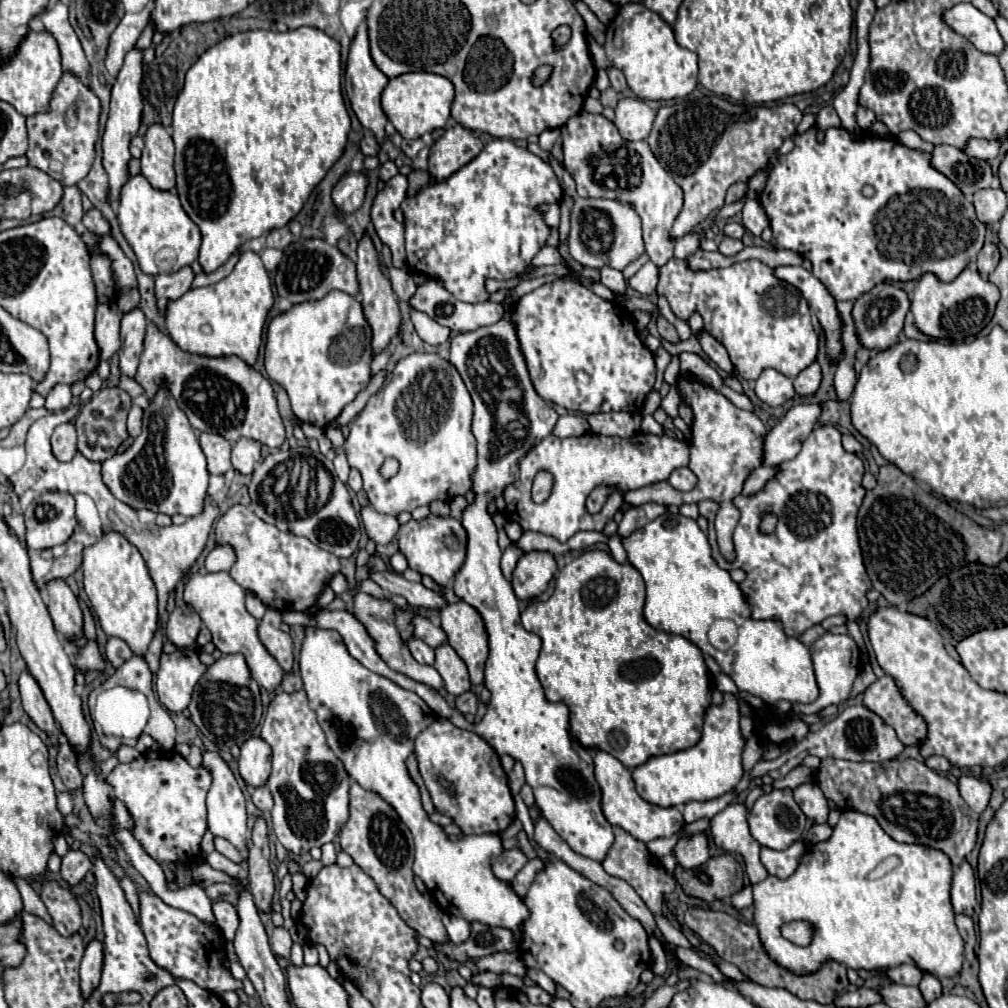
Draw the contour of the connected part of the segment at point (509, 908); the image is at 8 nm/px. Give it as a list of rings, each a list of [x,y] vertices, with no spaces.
[[[306,626],[298,662],[310,708],[316,712],[330,750],[362,788],[382,794],[398,810],[414,836],[414,874],[424,880],[430,894],[440,902],[438,906],[446,914],[460,916],[468,922],[506,926],[510,930],[526,922],[530,916],[528,906],[514,894],[510,884],[498,882],[490,870],[490,864],[504,852],[500,836],[473,835],[473,840],[448,842],[422,808],[418,788],[410,780],[404,760],[414,752],[416,736],[436,718],[430,706],[418,694],[400,688],[352,658],[336,630]]]

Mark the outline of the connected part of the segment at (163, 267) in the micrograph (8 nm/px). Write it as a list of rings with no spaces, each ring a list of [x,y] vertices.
[[[142,174],[132,176],[122,188],[118,220],[120,230],[132,246],[142,272],[148,276],[174,274],[180,268],[190,266],[198,258],[200,230],[194,222],[190,222],[188,214],[182,210],[178,196],[174,192],[154,190]]]

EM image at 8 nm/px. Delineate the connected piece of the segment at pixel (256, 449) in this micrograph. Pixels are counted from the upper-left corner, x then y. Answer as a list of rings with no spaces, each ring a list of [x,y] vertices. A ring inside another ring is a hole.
[[[240,438],[232,448],[232,466],[242,476],[252,476],[256,464],[260,462],[260,444],[250,438]]]

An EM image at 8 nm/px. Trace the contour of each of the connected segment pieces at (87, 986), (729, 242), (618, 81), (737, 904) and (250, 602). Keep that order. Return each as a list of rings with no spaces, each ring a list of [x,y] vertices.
[[[90,942],[86,946],[86,952],[84,952],[84,958],[80,964],[80,990],[82,990],[84,1000],[88,1000],[92,996],[92,992],[98,988],[100,978],[102,978],[102,966],[104,966],[102,944]]]
[[[724,238],[722,242],[720,242],[720,254],[724,254],[724,256],[736,256],[740,250],[742,250],[744,246],[742,246],[742,240],[734,240],[734,238]]]
[[[608,66],[606,72],[608,72],[608,76],[610,76],[610,84],[612,84],[614,90],[618,90],[618,92],[626,90],[626,78],[624,78],[624,74],[622,74],[618,68]]]
[[[748,886],[748,888],[742,888],[738,894],[734,894],[734,896],[732,896],[732,904],[734,904],[734,908],[738,908],[738,910],[742,910],[742,908],[746,908],[746,906],[754,906],[752,888]]]
[[[248,594],[248,596],[246,596],[246,610],[248,610],[254,618],[260,620],[260,618],[264,616],[264,612],[266,612],[266,606],[264,606],[254,594]]]

